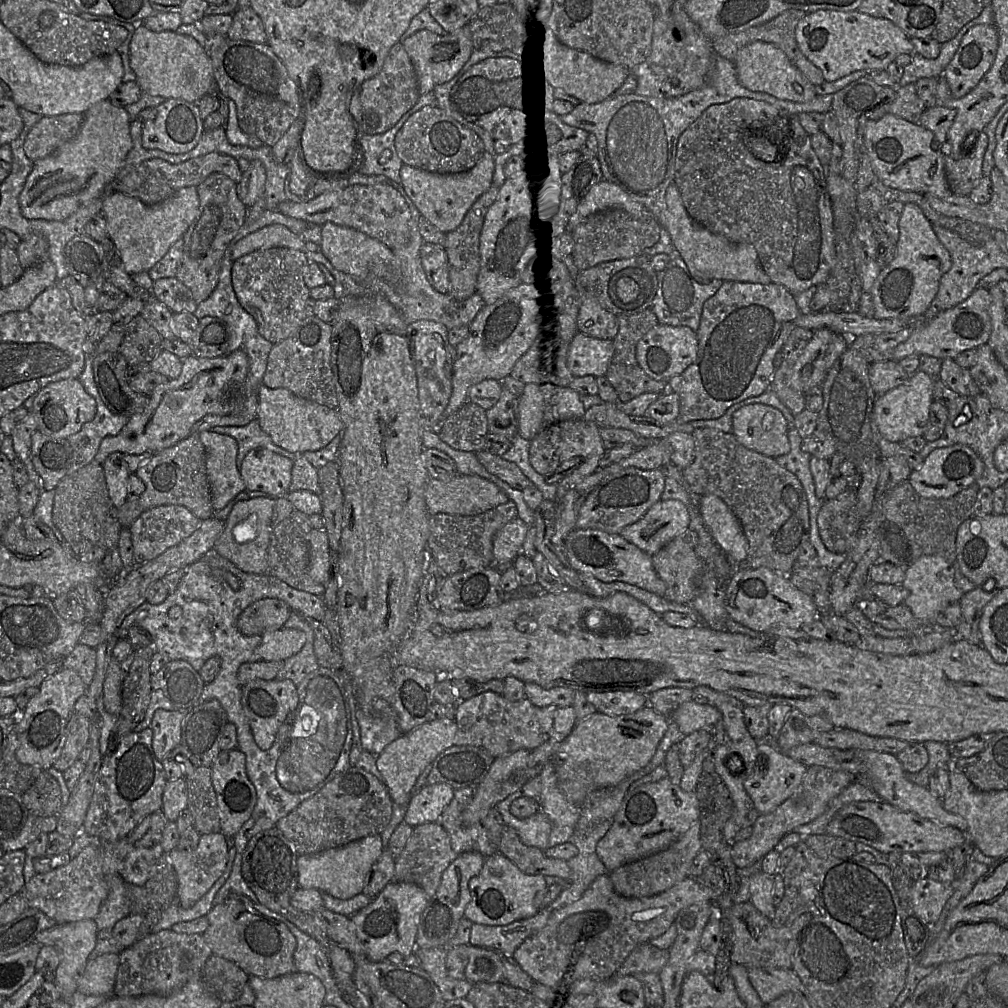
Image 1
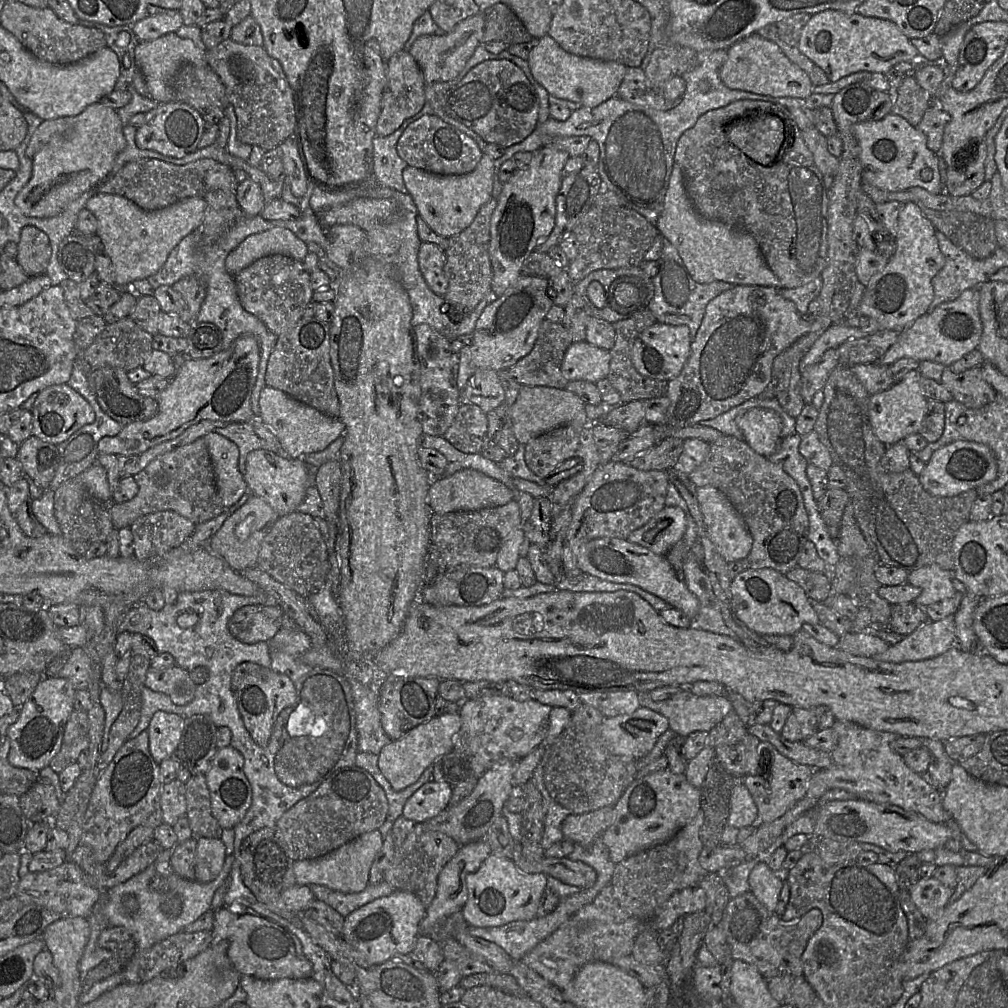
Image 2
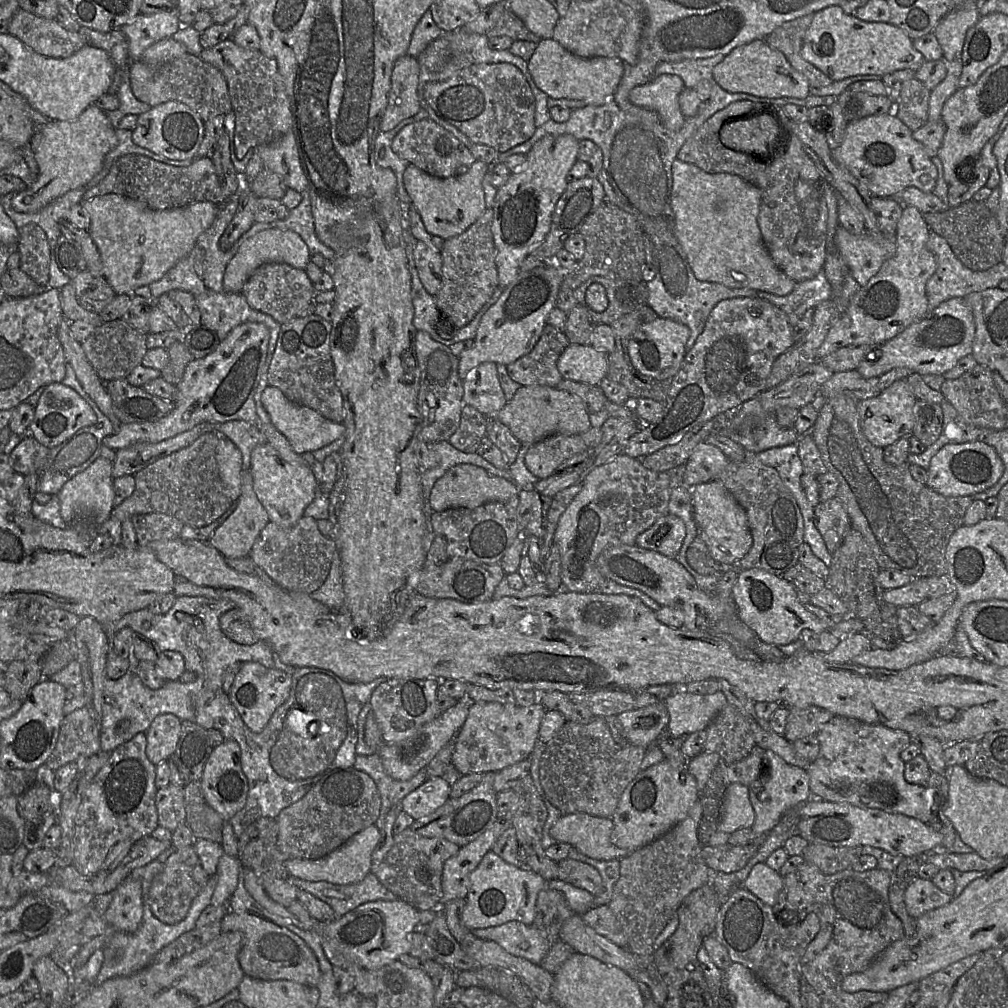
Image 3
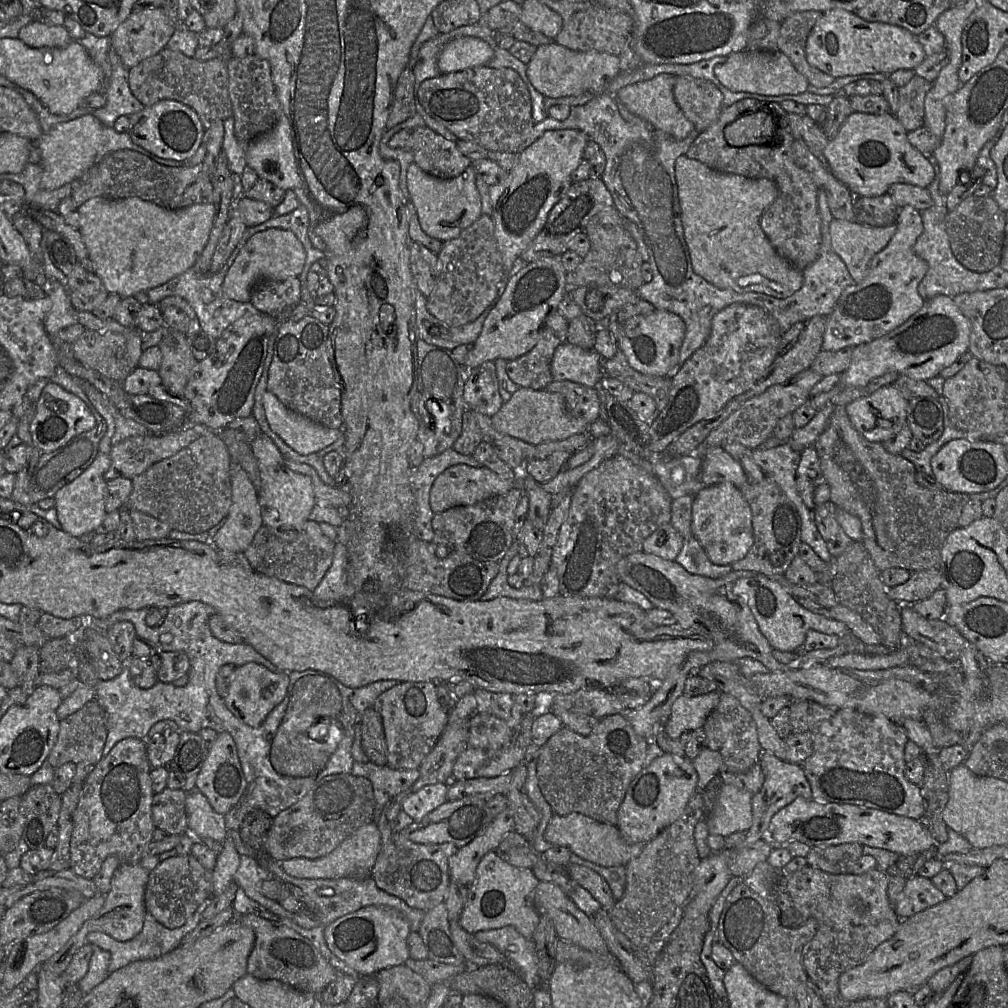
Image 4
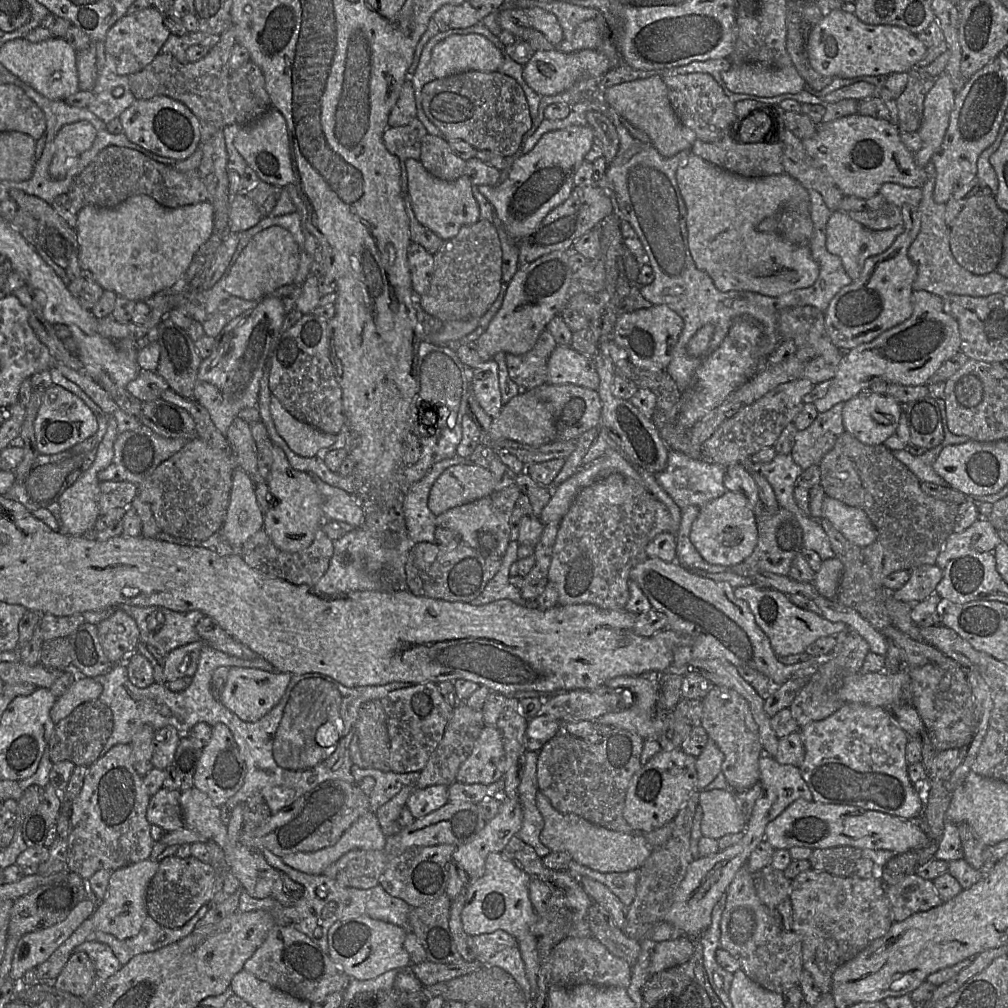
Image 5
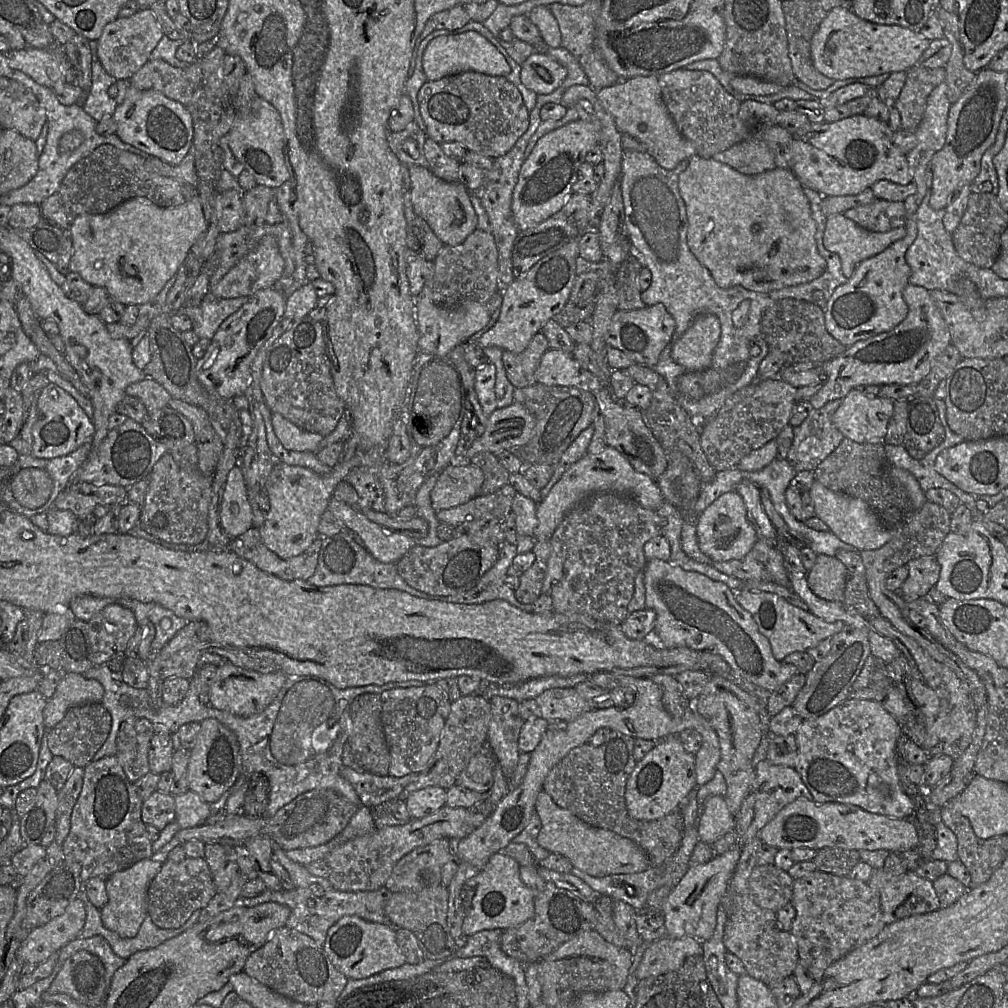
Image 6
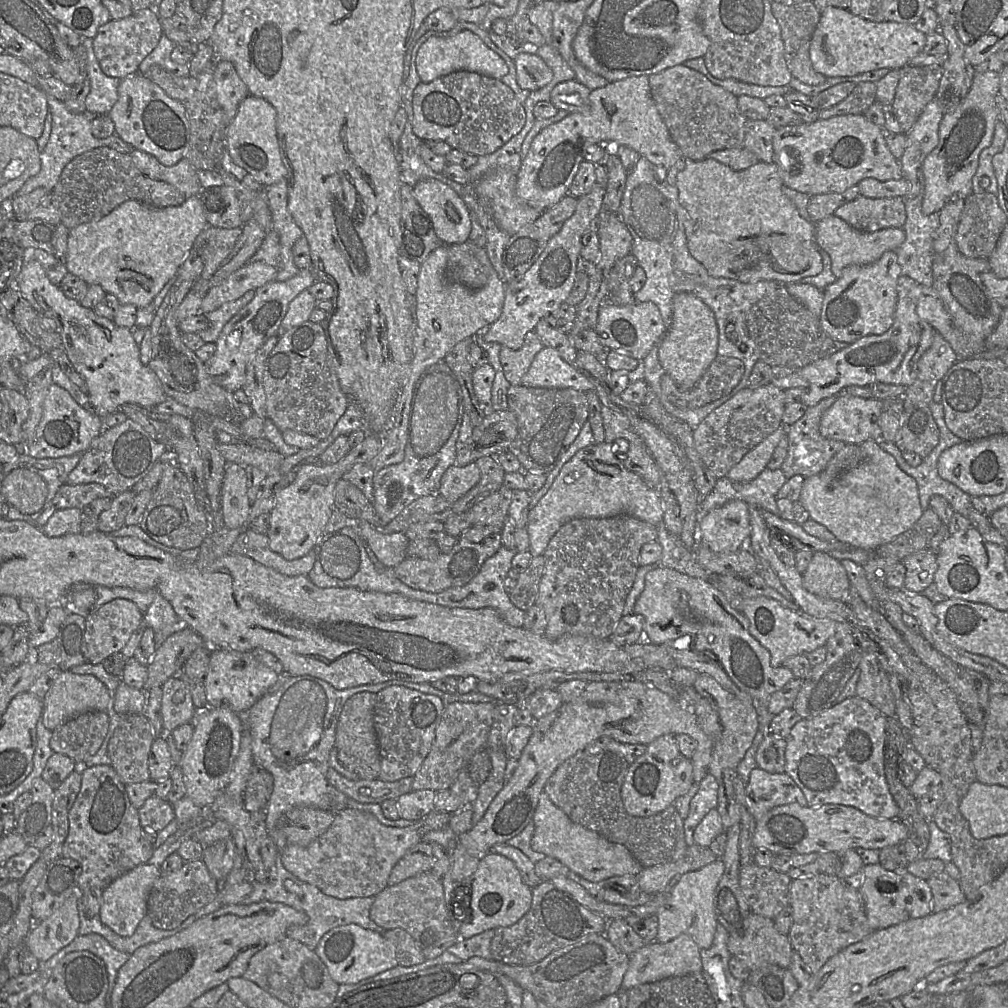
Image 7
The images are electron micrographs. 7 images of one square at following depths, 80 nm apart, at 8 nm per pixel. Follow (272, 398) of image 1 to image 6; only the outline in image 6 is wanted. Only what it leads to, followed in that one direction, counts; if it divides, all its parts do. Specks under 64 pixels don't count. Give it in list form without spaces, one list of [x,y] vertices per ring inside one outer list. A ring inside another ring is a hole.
[[[272,413],[274,431],[281,444],[288,450],[317,452],[324,436],[301,429],[280,413]]]

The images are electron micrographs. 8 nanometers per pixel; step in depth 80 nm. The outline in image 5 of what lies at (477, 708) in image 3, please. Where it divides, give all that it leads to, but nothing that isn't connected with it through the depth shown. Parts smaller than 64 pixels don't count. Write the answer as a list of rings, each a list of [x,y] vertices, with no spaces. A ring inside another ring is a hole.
[[[484,726],[471,753],[458,768],[456,781],[489,785],[503,778],[506,770],[507,761],[501,733],[494,727]]]

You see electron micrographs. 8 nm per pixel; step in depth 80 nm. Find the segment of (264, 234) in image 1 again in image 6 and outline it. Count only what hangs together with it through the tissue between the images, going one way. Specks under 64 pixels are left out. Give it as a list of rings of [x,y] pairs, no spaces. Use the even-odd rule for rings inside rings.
[[[272,235],[264,236],[260,242],[244,255],[234,267],[232,267],[227,274],[223,276],[215,285],[211,286],[211,277],[210,277],[210,290],[209,293],[216,297],[222,299],[238,298],[241,296],[250,297],[256,292],[262,289],[271,288],[275,283],[281,278],[285,268],[285,260],[282,257],[277,240]]]

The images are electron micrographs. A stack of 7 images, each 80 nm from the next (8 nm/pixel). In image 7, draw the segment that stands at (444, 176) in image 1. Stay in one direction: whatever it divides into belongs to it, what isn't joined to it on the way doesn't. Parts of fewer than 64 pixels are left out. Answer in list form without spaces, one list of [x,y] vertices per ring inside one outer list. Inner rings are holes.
[[[423,179],[413,186],[413,193],[444,244],[468,240],[472,228],[469,208],[453,188],[437,179]]]

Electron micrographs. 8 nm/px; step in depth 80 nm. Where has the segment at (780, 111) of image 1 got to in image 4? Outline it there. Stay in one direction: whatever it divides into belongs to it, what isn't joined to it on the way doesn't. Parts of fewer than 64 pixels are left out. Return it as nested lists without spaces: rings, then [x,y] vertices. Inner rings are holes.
[[[745,98],[734,104],[723,107],[718,118],[705,130],[699,133],[689,146],[685,156],[705,164],[707,167],[736,174],[750,179],[770,179],[777,188],[778,195],[774,202],[760,217],[760,227],[775,250],[794,267],[804,270],[818,257],[821,244],[821,218],[817,205],[818,187],[810,175],[799,168],[793,161],[791,147],[795,140],[790,137],[785,153],[781,153],[781,146],[777,134],[763,145],[748,145],[743,147],[729,146],[724,138],[724,128],[737,118],[756,112],[764,112],[773,118],[775,113],[769,110],[763,101]]]

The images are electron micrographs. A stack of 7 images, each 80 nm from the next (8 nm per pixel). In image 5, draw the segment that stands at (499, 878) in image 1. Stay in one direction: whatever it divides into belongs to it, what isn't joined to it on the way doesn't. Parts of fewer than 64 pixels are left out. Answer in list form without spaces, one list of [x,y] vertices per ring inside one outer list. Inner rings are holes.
[[[501,853],[488,854],[483,875],[471,880],[464,889],[465,905],[461,912],[461,921],[463,930],[470,936],[505,930],[516,938],[532,998],[537,993],[540,956],[537,951],[537,939],[531,932],[531,927],[538,921],[539,915],[530,899],[530,880],[531,876],[528,873]]]

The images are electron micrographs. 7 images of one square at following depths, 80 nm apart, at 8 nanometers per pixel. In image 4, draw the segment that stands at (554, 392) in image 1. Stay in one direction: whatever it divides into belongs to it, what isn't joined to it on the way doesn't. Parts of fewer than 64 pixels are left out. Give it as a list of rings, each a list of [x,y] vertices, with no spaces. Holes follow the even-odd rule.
[[[522,387],[514,392],[510,400],[504,403],[491,419],[497,431],[532,445],[567,439],[574,434],[587,432],[590,425],[568,413],[563,395],[545,389],[533,390]]]

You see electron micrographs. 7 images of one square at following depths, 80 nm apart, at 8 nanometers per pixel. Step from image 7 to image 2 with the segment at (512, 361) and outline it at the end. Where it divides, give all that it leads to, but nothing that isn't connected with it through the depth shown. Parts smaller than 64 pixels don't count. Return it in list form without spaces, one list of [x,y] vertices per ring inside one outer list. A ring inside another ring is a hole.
[[[545,318],[541,322],[538,337],[532,350],[507,369],[509,376],[521,386],[565,389],[569,381],[562,375],[561,364],[566,350],[572,343],[572,338],[563,324],[554,323]]]

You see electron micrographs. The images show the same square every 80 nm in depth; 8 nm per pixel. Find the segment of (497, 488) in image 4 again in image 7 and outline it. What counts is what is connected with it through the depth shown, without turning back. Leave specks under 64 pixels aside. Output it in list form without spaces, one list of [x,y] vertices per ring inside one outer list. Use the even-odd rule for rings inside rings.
[[[475,462],[466,466],[450,466],[441,478],[438,494],[448,502],[455,502],[480,480],[481,472]]]

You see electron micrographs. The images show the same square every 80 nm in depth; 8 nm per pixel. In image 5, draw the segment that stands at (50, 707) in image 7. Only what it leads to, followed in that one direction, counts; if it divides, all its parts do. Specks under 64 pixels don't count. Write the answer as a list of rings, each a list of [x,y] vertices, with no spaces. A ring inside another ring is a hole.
[[[87,676],[77,677],[70,688],[56,699],[50,710],[51,720],[57,724],[80,704],[98,700],[102,691],[102,685],[93,678]]]

